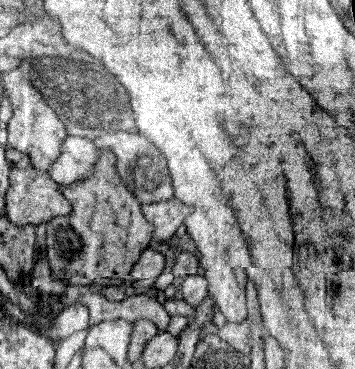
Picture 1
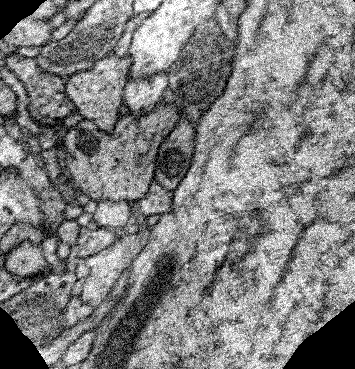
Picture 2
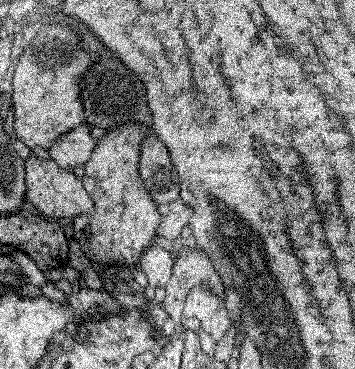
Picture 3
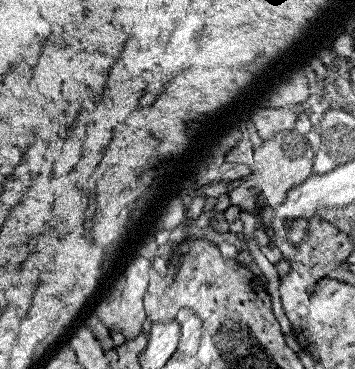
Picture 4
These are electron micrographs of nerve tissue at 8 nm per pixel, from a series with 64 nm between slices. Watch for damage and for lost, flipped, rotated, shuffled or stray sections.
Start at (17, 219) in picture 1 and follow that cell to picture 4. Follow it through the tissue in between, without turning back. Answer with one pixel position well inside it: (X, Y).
(284, 161)

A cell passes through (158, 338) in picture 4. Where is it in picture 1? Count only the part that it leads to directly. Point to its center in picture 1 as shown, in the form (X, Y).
(161, 351)

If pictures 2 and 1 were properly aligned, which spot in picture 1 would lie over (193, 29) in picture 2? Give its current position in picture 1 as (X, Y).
(46, 84)

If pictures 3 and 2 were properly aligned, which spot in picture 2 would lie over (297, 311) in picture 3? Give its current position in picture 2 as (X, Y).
(136, 358)

